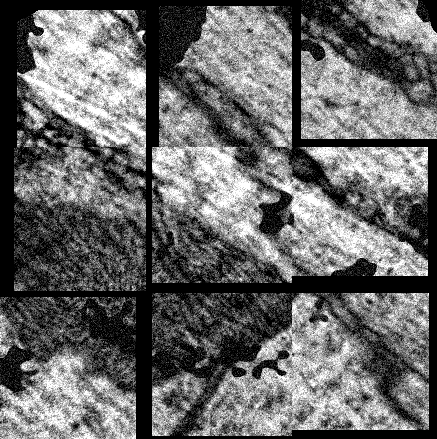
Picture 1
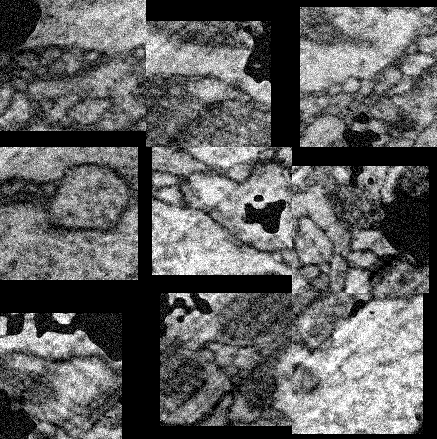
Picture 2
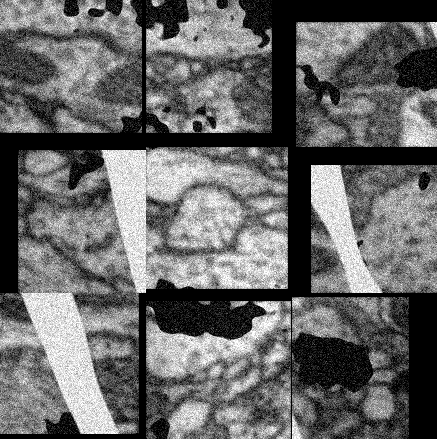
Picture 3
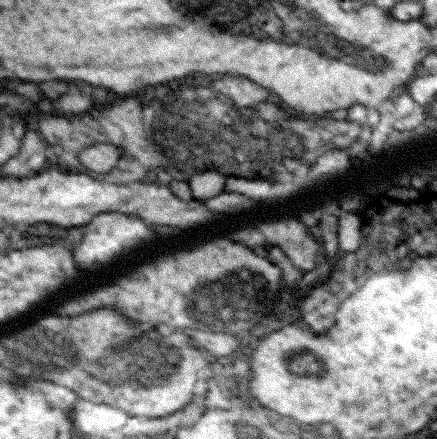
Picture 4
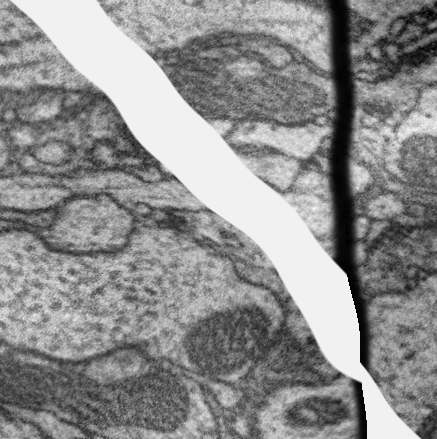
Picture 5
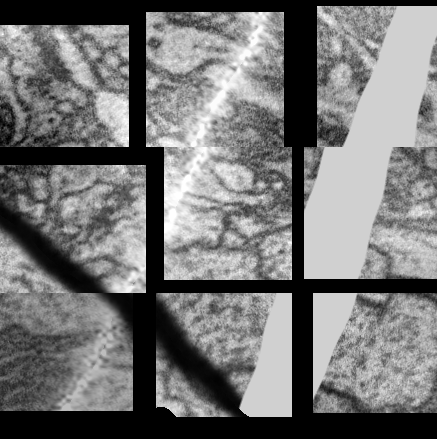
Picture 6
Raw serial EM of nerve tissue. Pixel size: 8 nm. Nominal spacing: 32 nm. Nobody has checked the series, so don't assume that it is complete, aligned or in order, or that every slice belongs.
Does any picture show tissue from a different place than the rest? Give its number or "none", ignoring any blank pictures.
1

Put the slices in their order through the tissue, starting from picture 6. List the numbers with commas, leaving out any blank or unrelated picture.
6, 3, 2, 4, 5

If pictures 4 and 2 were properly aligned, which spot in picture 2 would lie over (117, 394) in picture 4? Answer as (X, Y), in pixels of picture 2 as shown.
(103, 435)

